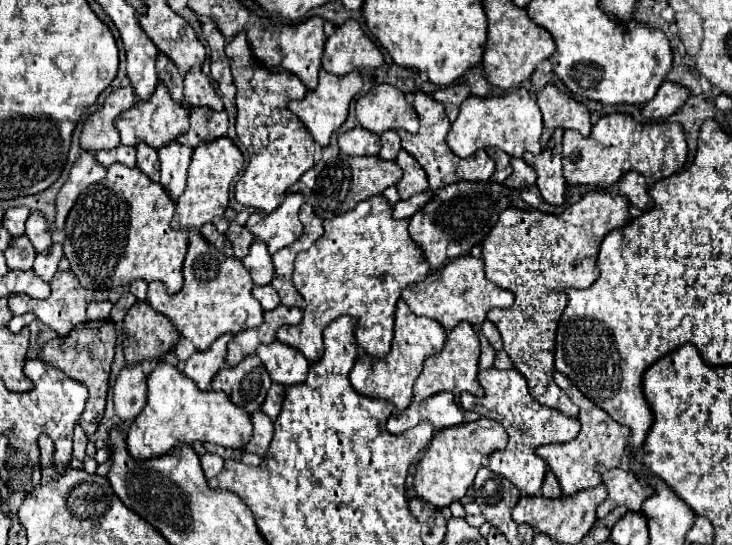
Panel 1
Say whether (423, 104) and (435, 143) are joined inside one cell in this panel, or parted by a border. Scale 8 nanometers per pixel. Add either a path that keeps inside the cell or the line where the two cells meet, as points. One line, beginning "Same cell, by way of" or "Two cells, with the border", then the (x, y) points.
Same cell, by way of (432, 108), (427, 139)

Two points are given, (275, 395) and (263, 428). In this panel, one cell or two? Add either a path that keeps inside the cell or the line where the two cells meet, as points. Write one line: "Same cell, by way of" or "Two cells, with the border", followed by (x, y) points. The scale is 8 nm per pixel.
Two cells, with the border (261, 409), (274, 422)

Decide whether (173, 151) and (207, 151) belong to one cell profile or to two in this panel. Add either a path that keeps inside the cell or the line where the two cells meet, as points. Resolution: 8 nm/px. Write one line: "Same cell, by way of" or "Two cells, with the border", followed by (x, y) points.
Two cells, with the border (175, 201), (184, 193), (184, 190), (186, 189), (188, 172), (190, 162), (192, 161), (192, 154), (194, 153), (194, 148)

